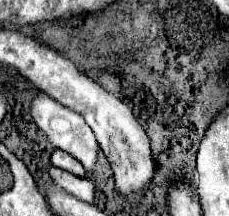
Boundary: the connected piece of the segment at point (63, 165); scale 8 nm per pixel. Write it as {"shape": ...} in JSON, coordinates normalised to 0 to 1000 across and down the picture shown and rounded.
{"shape":[[[236,690],[227,718],[218,718],[218,745],[227,745],[236,773],[262,773],[262,782],[279,782],[279,792],[306,792],[306,801],[323,801],[323,810],[341,810],[341,819],[367,819],[367,810],[376,810],[376,782],[358,773],[358,755],[332,745],[314,718],[297,718],[288,699]]]}

